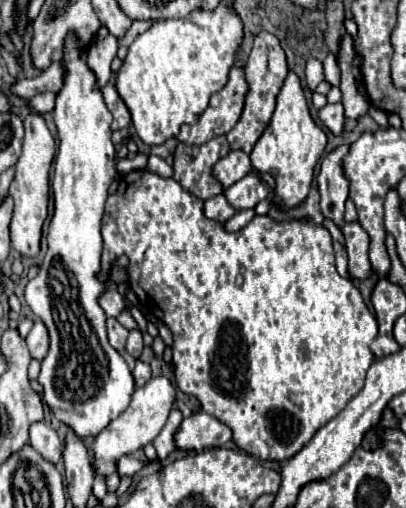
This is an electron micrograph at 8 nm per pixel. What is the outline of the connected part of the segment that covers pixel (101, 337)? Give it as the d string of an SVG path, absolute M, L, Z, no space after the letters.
M69 33L67 37L67 51L63 61L69 69L69 75L63 89L57 93L57 103L53 111L59 135L59 151L55 157L55 173L51 181L55 213L47 231L45 259L37 277L33 277L25 287L25 301L49 331L49 353L41 361L41 373L37 377L43 387L43 401L51 407L53 415L61 423L65 423L71 431L75 431L75 435L85 439L89 435L95 437L97 433L101 433L115 417L119 417L127 409L135 385L125 359L107 341L107 315L99 305L99 295L103 295L105 291L105 281L99 279L103 251L103 239L99 229L105 201L109 195L107 189L115 179L119 179L119 173L115 169L115 147L111 141L111 113L103 101L101 91L95 87L93 73L85 65L85 49L77 47L73 33Z

